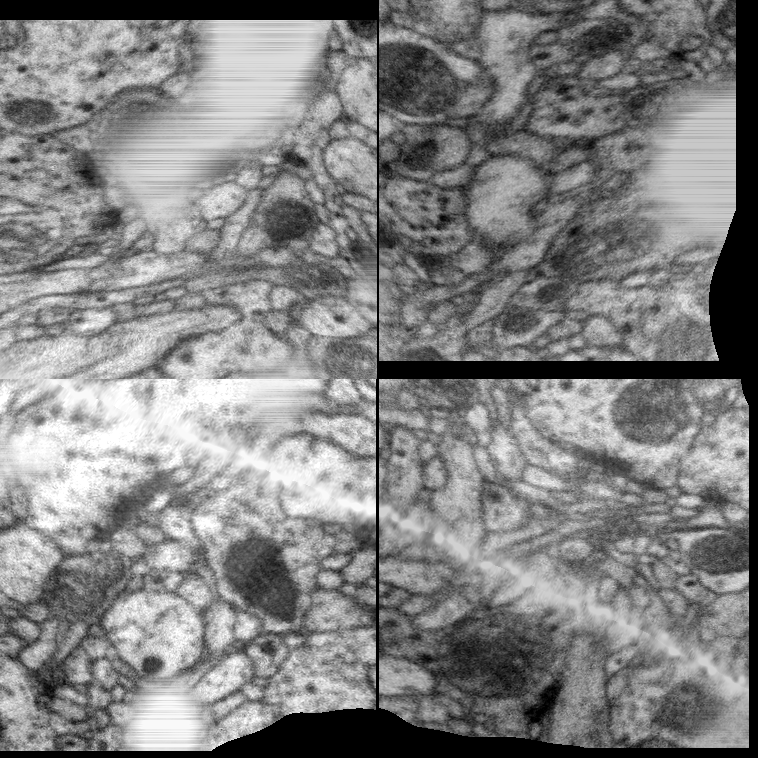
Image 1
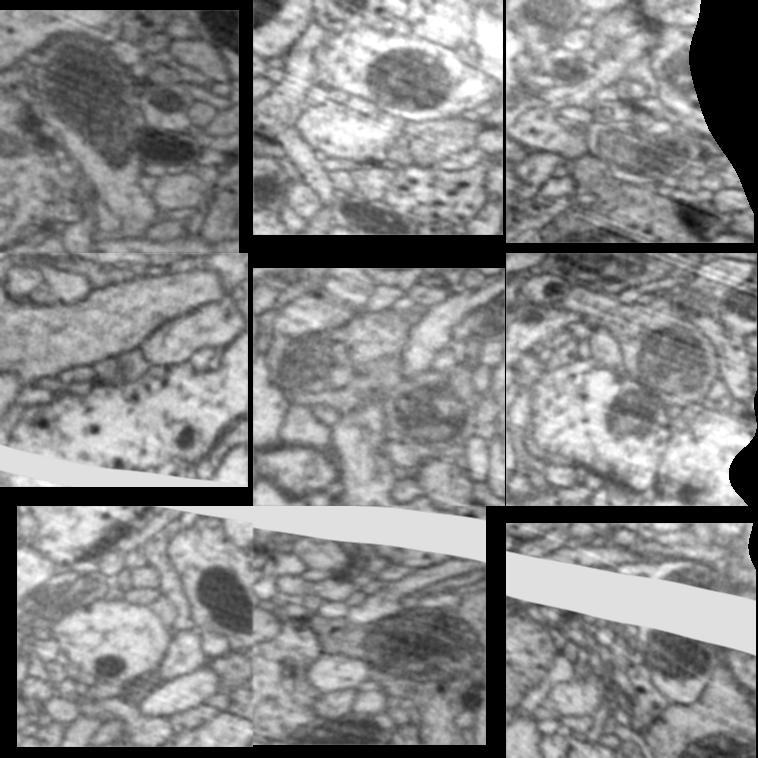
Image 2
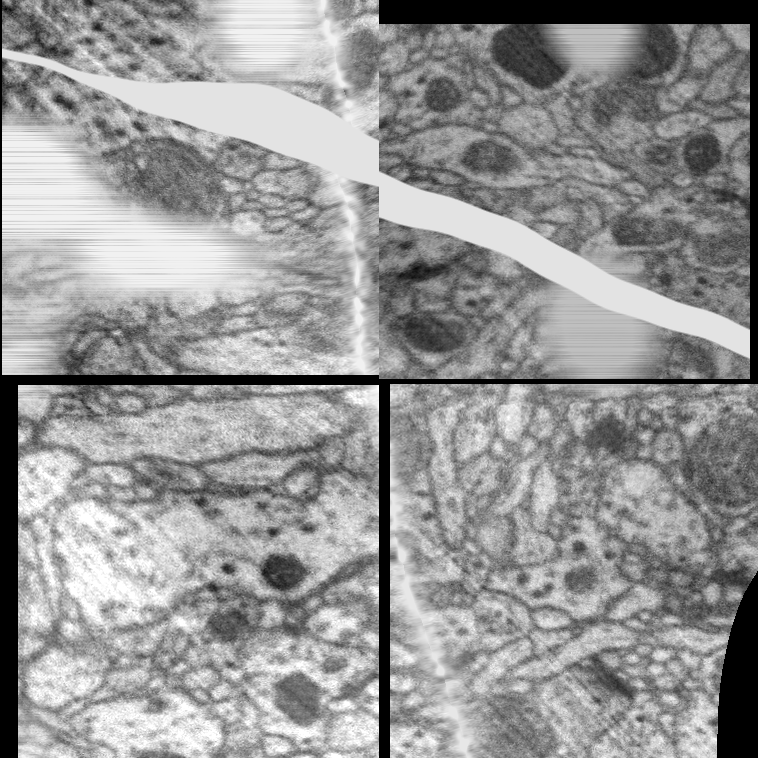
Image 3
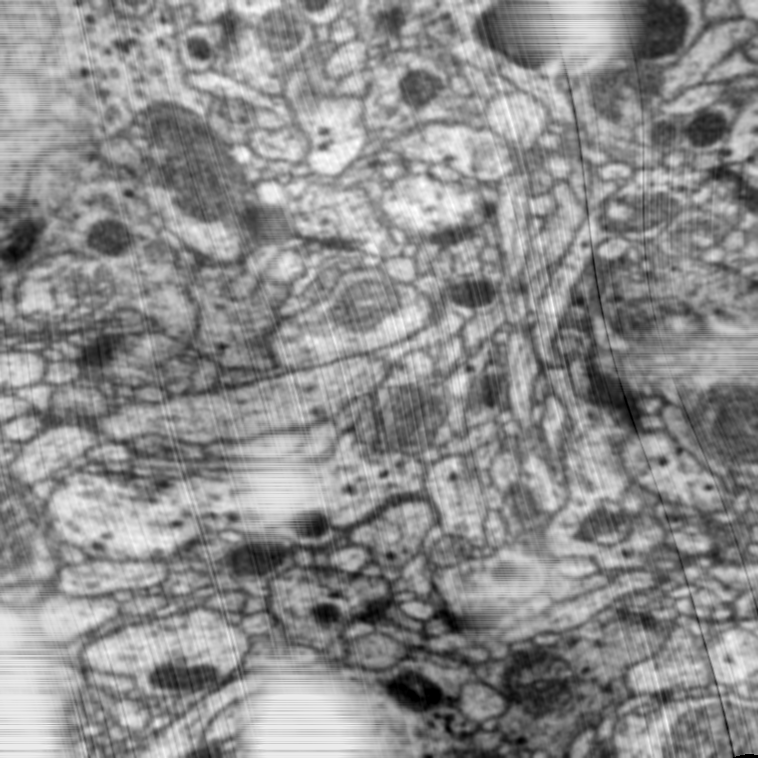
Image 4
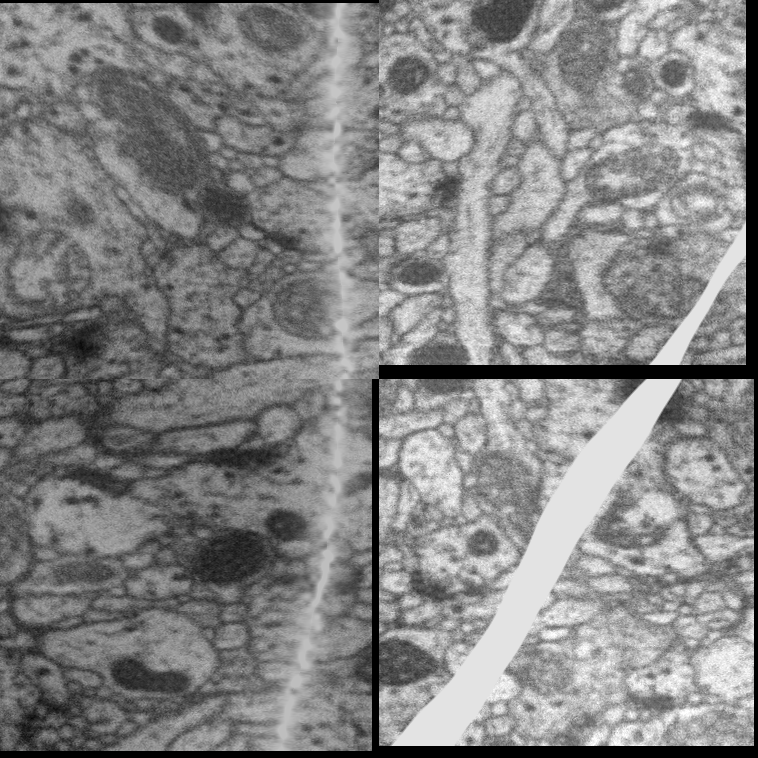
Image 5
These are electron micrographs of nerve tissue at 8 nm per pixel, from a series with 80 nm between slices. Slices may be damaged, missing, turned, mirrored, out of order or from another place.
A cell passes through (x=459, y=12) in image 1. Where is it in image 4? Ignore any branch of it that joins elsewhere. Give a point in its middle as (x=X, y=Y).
(x=519, y=117)

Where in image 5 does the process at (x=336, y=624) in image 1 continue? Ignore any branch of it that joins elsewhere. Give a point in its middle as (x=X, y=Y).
(x=348, y=636)

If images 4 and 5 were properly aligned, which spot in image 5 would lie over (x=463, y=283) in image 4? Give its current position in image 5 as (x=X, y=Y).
(x=400, y=264)

